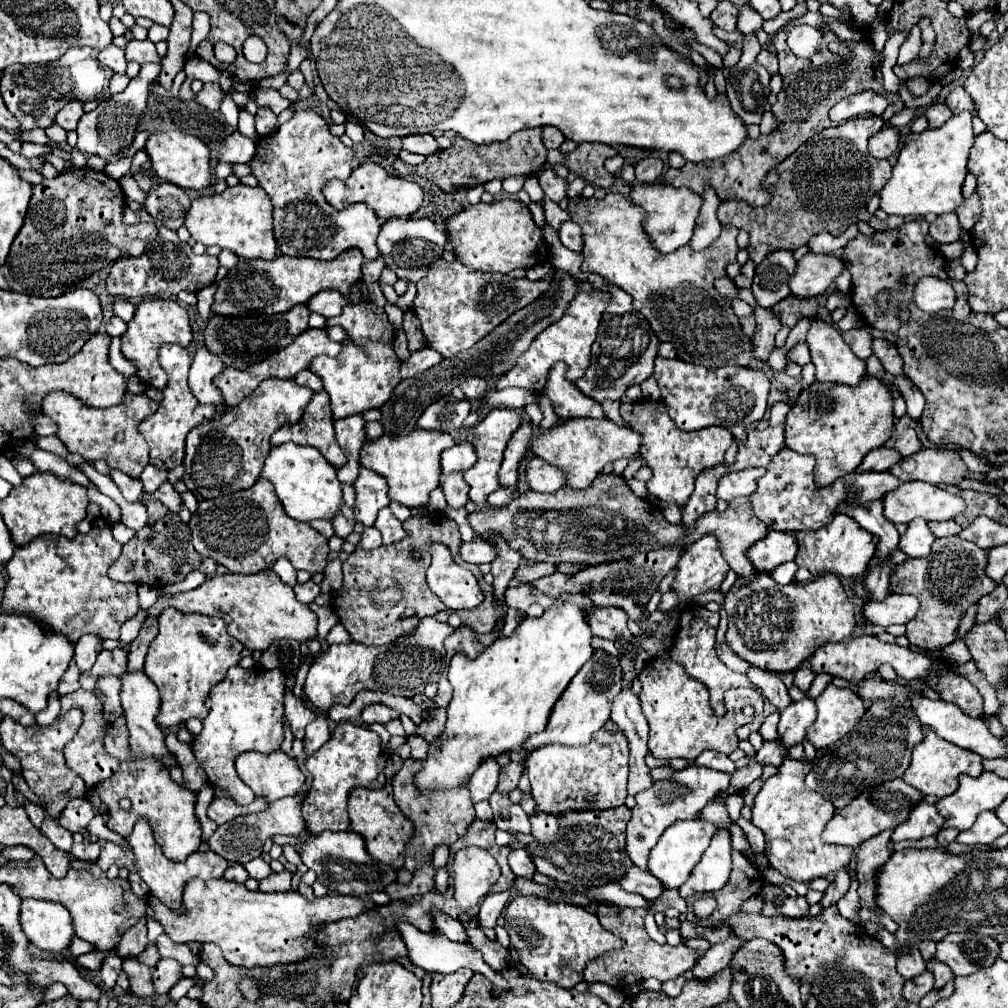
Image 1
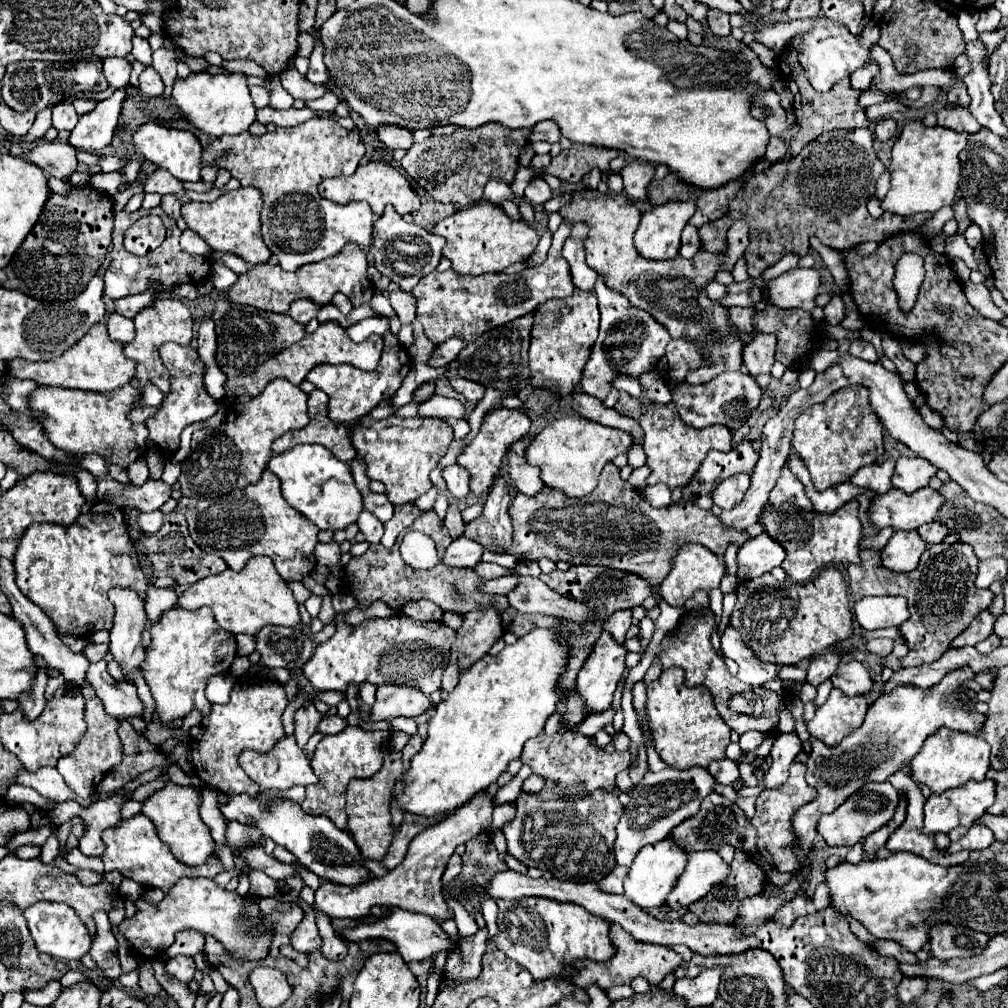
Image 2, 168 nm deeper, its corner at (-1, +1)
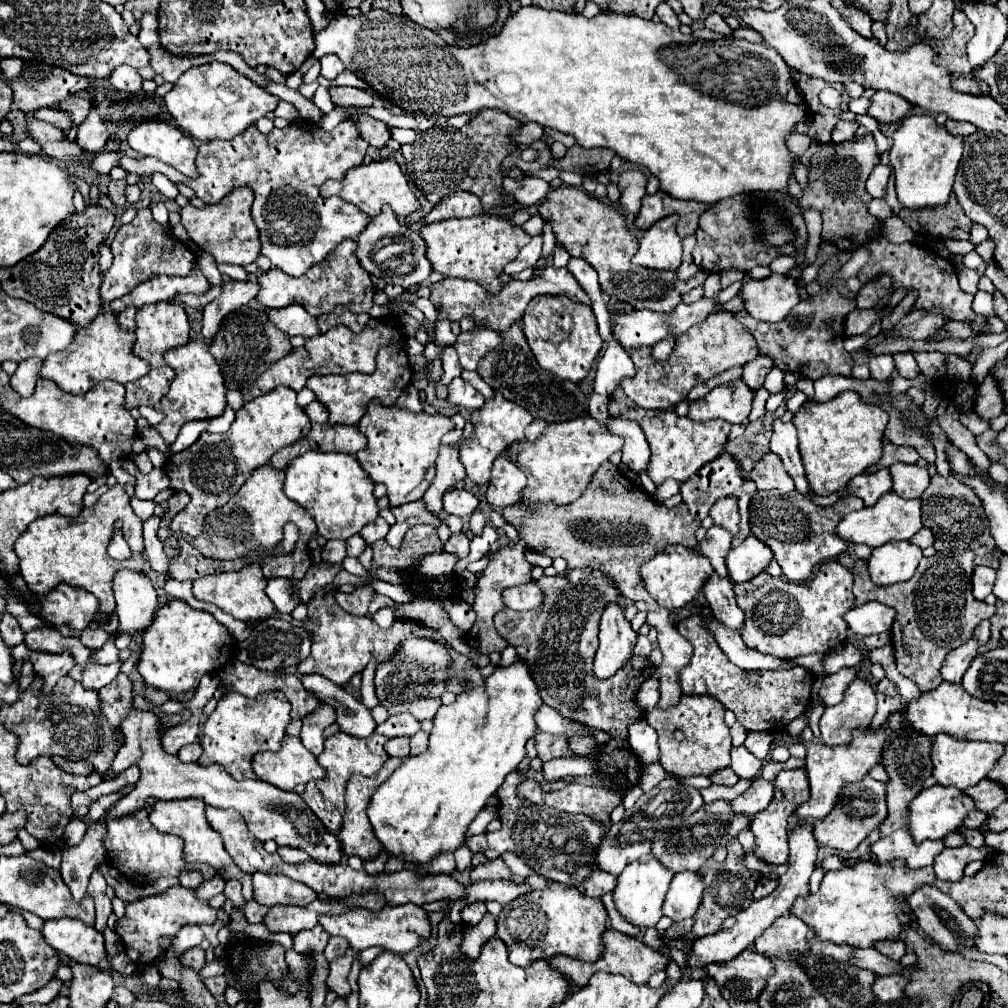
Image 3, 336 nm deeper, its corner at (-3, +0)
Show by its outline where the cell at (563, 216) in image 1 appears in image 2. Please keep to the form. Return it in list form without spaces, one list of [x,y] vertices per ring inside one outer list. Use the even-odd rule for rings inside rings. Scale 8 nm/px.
[[[562,220],[558,230],[552,234],[552,246],[544,264],[526,268],[518,274],[482,274],[482,276],[464,276],[450,270],[430,272],[424,276],[412,290],[418,300],[416,318],[424,326],[424,334],[432,344],[442,344],[444,340],[458,336],[466,342],[474,342],[484,332],[506,324],[514,318],[520,318],[528,312],[534,312],[538,304],[554,298],[566,298],[574,290],[570,282],[570,268],[562,256],[564,240],[570,236],[570,220]]]

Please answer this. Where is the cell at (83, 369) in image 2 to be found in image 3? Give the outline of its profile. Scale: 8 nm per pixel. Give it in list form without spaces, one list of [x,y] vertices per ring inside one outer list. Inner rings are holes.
[[[100,313],[88,329],[76,331],[76,337],[72,339],[72,345],[64,349],[64,353],[54,353],[52,357],[44,359],[44,367],[40,371],[40,377],[46,377],[54,381],[60,389],[68,393],[86,393],[94,387],[94,383],[112,379],[118,383],[130,383],[140,379],[148,373],[150,365],[148,361],[136,357],[132,353],[132,345],[136,341],[134,331],[126,331],[118,325],[118,319],[114,313]]]

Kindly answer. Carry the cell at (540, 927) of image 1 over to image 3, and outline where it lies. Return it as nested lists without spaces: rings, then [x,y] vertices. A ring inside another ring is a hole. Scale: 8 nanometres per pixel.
[[[550,883],[546,889],[534,889],[512,903],[498,915],[496,935],[506,943],[510,961],[526,967],[536,959],[566,955],[580,961],[596,961],[602,955],[602,933],[606,931],[608,913],[600,899],[582,895],[574,885]]]

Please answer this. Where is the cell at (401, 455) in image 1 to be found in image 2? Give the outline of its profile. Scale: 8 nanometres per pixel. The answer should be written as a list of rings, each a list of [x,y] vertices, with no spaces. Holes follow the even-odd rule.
[[[388,416],[384,420],[362,418],[362,424],[352,434],[352,444],[366,462],[366,474],[370,480],[380,480],[386,486],[388,500],[398,504],[414,502],[418,496],[432,488],[428,474],[438,466],[440,458],[446,454],[454,434],[446,420],[440,418],[398,418]]]

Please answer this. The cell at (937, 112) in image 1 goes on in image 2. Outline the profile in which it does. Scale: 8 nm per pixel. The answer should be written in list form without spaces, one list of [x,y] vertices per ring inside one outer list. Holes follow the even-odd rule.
[[[940,108],[936,112],[938,124],[944,128],[952,130],[966,130],[969,134],[978,132],[982,126],[972,116],[966,108]]]

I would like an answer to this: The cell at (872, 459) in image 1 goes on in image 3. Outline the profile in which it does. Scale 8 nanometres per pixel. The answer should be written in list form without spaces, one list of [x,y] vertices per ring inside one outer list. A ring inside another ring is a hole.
[[[880,469],[870,475],[856,475],[848,483],[848,493],[860,497],[866,507],[872,507],[890,489],[892,489],[892,479],[888,475],[888,469]]]

